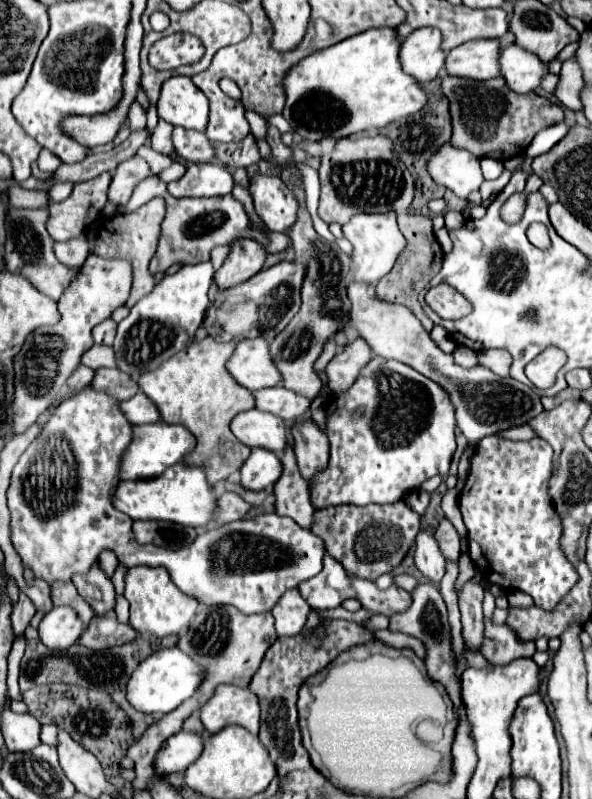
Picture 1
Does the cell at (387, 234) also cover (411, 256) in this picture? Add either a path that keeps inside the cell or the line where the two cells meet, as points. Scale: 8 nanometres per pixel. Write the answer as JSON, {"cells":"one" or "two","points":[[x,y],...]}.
{"cells":"two","points":[[373,287],[379,284],[384,275],[390,273],[400,253],[406,246],[405,237],[402,235],[397,224],[397,214]]}

